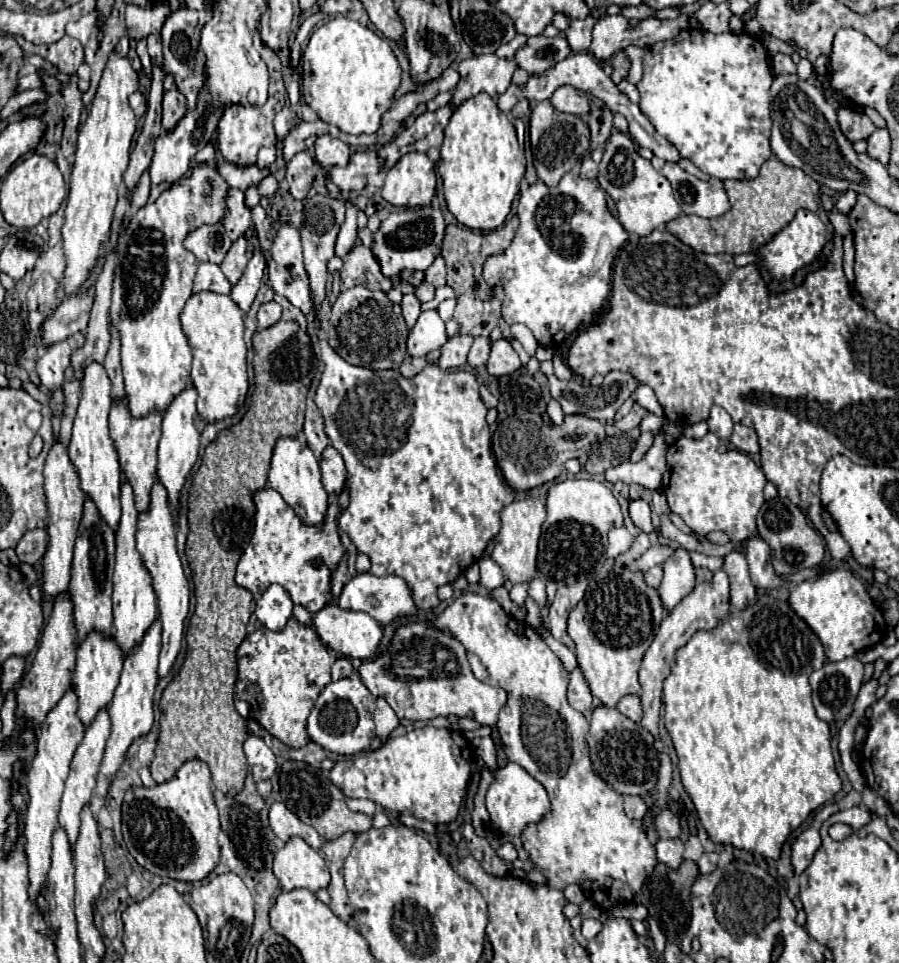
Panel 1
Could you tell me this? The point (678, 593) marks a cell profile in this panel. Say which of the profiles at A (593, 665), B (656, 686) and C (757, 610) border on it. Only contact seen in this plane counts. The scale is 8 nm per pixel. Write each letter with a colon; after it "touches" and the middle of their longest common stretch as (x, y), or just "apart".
A: touches (661, 601)
B: touches (682, 598)
C: apart

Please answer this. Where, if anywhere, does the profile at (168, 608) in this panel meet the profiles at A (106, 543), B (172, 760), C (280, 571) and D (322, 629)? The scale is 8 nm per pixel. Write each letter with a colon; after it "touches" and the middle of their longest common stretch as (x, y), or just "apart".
A: apart
B: touches (183, 634)
C: apart
D: apart

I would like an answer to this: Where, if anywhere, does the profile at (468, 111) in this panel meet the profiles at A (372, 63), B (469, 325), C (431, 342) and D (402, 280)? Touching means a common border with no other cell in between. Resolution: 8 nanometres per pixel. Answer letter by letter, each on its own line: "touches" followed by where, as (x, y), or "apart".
A: apart
B: touches (481, 229)
C: apart
D: apart

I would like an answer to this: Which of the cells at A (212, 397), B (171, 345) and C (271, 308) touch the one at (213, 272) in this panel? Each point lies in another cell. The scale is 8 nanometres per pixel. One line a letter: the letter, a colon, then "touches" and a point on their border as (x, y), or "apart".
A: touches (211, 290)
B: touches (194, 277)
C: apart

